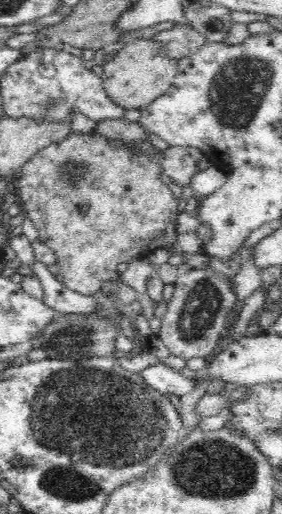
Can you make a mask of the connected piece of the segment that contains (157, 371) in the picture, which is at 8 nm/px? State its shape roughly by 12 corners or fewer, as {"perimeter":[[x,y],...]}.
{"perimeter":[[159,362],[139,375],[163,394],[195,390],[193,379]]}

